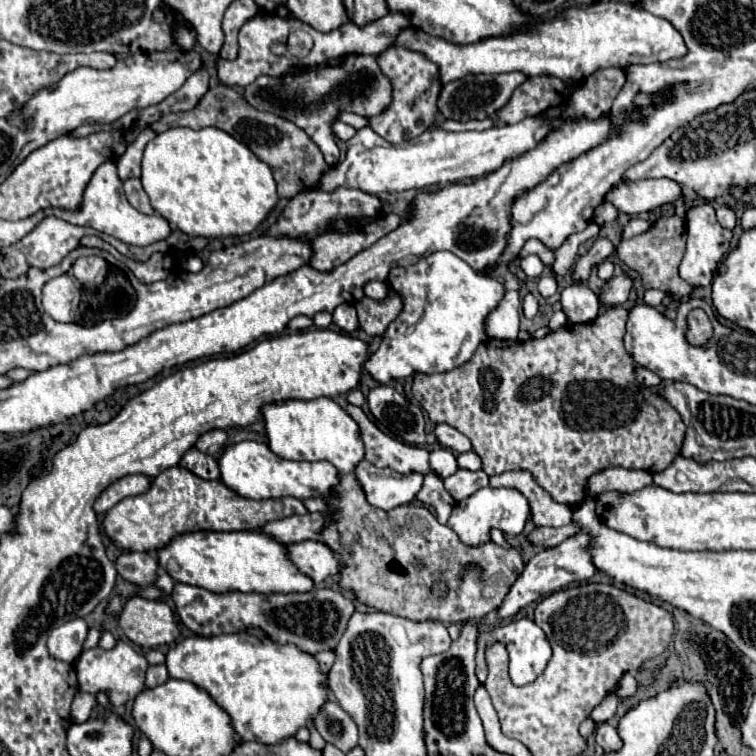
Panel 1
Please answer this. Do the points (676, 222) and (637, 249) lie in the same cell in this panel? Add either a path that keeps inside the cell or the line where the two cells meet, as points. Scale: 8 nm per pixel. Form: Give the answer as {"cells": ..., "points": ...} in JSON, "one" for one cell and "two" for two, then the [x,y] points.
{"cells":"one","points":[[661,226]]}

